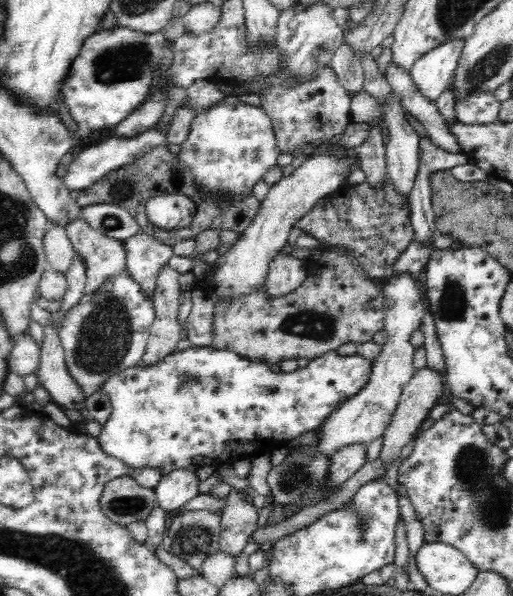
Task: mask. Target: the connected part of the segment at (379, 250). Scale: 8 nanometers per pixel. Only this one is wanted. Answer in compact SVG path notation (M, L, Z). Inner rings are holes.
M388 177L376 187L366 181L353 188L342 183L336 191L317 201L310 213L299 218L295 225L332 247L345 246L370 278L388 277L398 255L414 239L409 202L397 192Z

